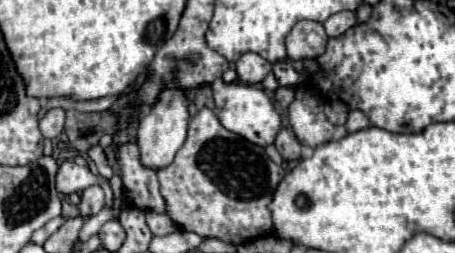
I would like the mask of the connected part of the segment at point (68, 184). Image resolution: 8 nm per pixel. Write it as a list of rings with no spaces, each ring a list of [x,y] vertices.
[[[65,160],[57,170],[55,187],[60,194],[70,195],[73,192],[83,192],[87,186],[91,186],[91,182],[99,182],[109,194],[109,182],[107,180],[91,174],[87,168],[77,166],[71,160]]]

